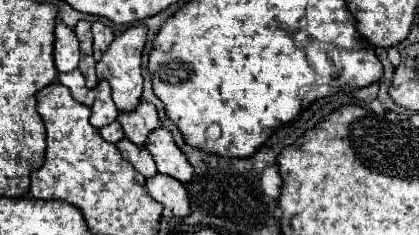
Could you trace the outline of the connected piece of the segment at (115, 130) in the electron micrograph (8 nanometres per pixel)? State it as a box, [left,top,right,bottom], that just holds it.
[98,121,124,143]

